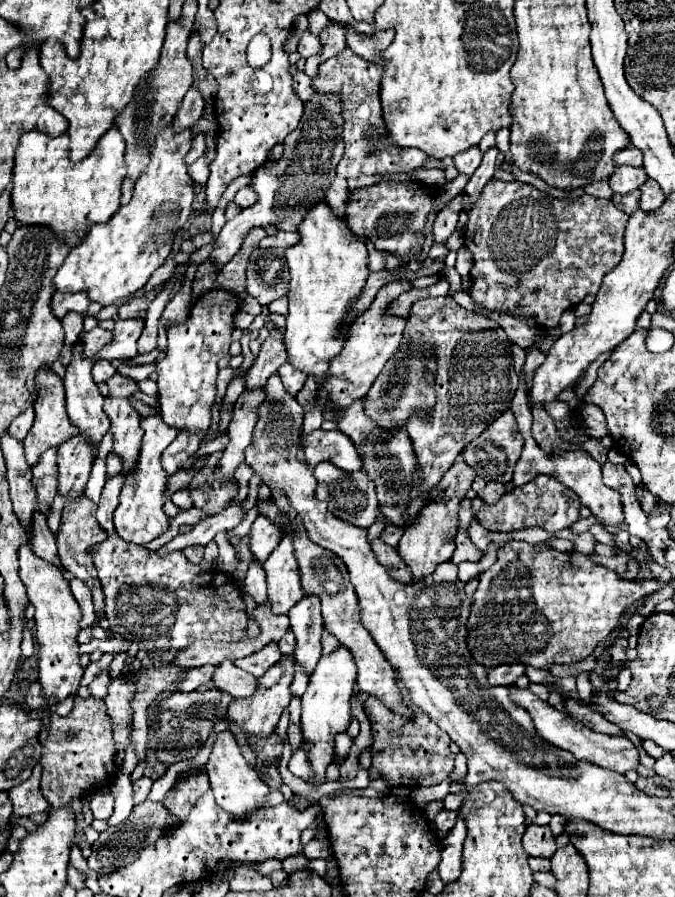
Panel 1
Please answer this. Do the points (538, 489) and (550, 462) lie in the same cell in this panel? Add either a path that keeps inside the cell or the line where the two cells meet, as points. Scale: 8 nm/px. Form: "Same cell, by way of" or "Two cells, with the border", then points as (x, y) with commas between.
Two cells, with the border (515, 486), (525, 485), (533, 481), (538, 475), (546, 474), (554, 477), (554, 479), (563, 483), (568, 489), (574, 491), (581, 505)

